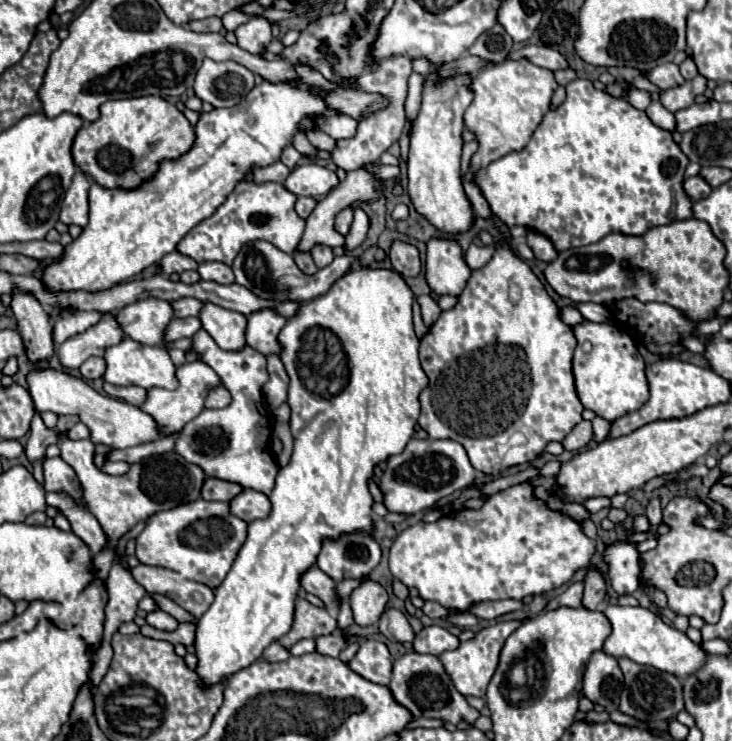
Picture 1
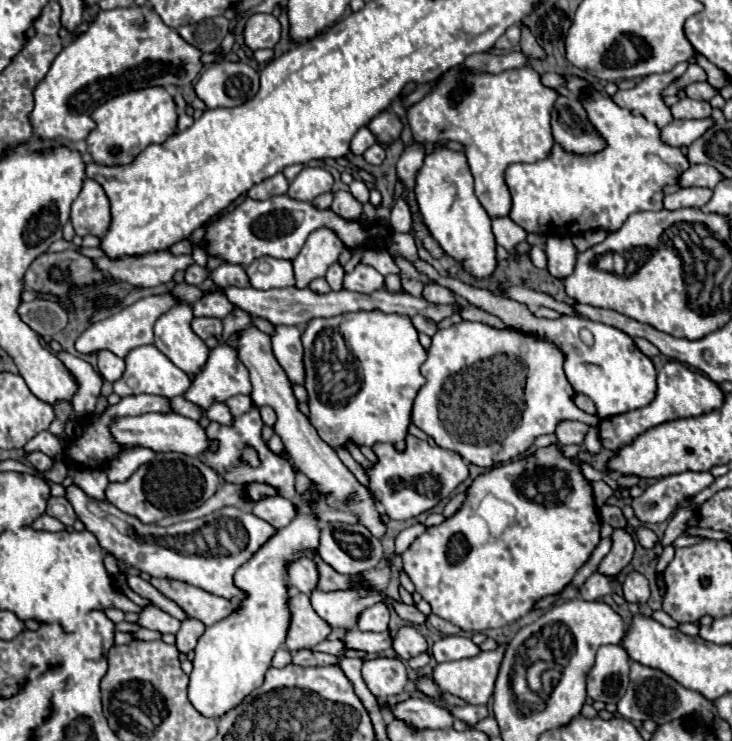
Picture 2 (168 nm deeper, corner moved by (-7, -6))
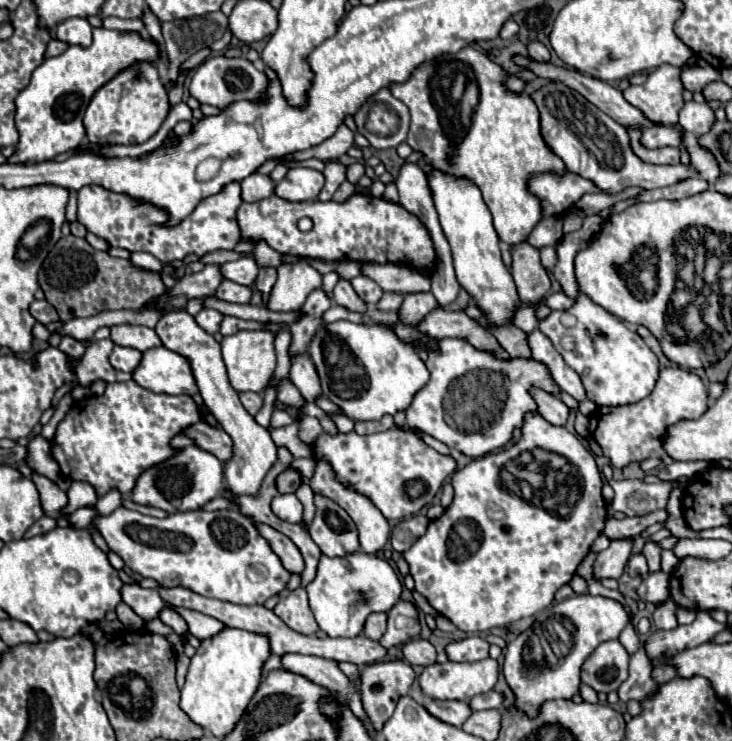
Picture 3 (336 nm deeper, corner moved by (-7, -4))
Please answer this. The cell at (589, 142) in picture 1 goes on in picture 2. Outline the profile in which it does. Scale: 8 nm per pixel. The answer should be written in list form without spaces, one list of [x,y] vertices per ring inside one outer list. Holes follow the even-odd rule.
[[[596,92],[592,100],[580,100],[588,108],[588,116],[600,136],[608,140],[608,148],[592,156],[576,156],[554,144],[548,160],[508,166],[506,184],[512,192],[510,218],[526,232],[570,236],[578,234],[580,224],[584,230],[602,226],[612,232],[634,212],[660,210],[664,184],[676,184],[676,176],[690,166],[680,148],[660,140],[656,124],[616,106],[610,96]]]

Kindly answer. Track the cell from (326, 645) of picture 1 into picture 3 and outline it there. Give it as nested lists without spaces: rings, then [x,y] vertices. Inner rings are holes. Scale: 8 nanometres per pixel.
[[[398,602],[390,612],[388,612],[388,630],[380,638],[380,644],[384,648],[398,646],[408,642],[412,636],[418,636],[420,624],[416,618],[416,608],[408,602]]]

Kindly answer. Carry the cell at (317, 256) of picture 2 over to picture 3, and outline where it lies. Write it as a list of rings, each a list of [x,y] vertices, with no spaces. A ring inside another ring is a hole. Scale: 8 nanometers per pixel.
[[[300,258],[294,264],[282,264],[278,268],[278,280],[270,294],[268,308],[276,312],[300,310],[306,296],[322,286],[322,274]]]

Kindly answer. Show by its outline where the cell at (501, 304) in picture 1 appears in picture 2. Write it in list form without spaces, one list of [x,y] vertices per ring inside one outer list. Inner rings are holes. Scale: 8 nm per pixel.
[[[466,320],[446,330],[438,330],[432,336],[428,358],[422,364],[426,384],[420,388],[414,400],[412,424],[434,438],[440,448],[458,452],[466,462],[480,468],[492,468],[508,462],[526,452],[534,444],[534,438],[554,434],[560,420],[578,420],[588,426],[598,424],[598,416],[586,414],[572,402],[574,390],[564,376],[562,364],[564,354],[554,344],[518,330],[496,330],[486,324]]]

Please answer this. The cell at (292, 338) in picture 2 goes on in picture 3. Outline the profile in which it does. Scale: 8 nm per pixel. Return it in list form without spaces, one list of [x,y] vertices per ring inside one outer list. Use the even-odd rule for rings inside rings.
[[[294,354],[290,358],[290,380],[300,390],[300,394],[306,398],[306,402],[312,402],[316,396],[320,396],[320,380],[316,374],[316,368],[308,354]]]

